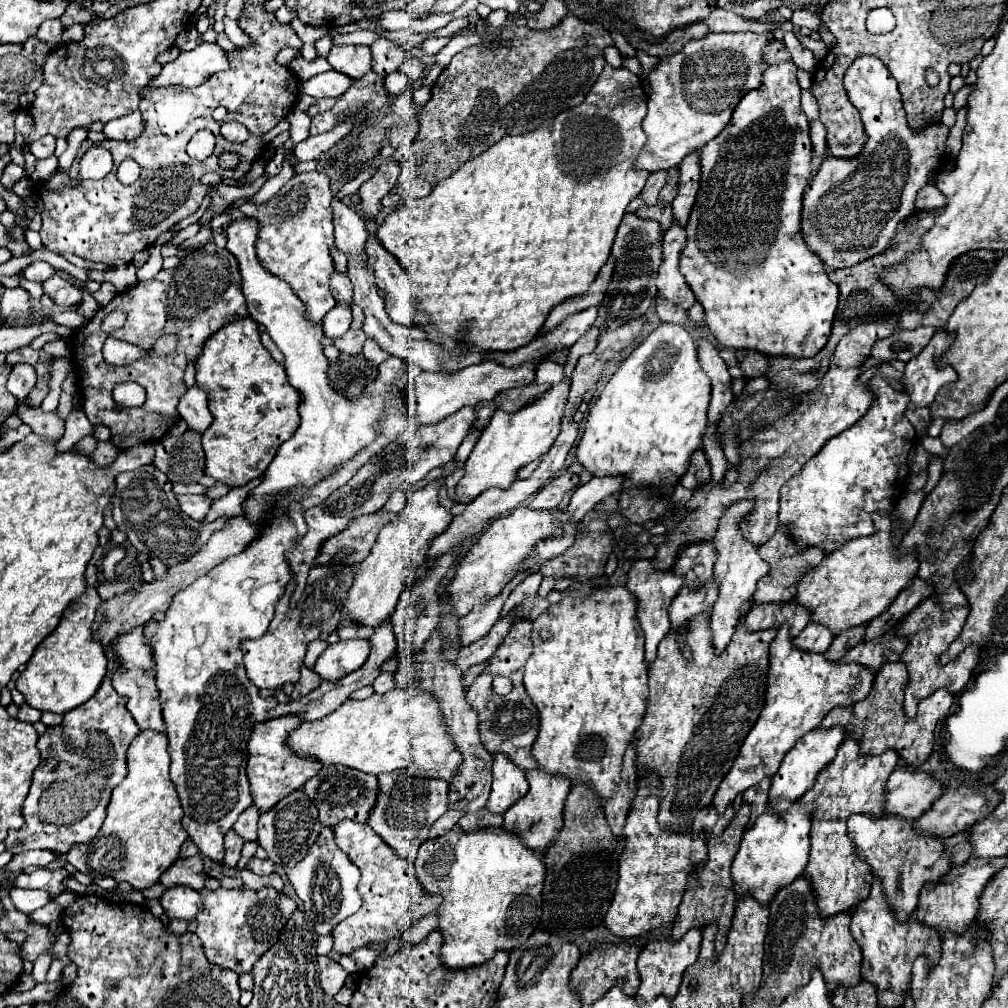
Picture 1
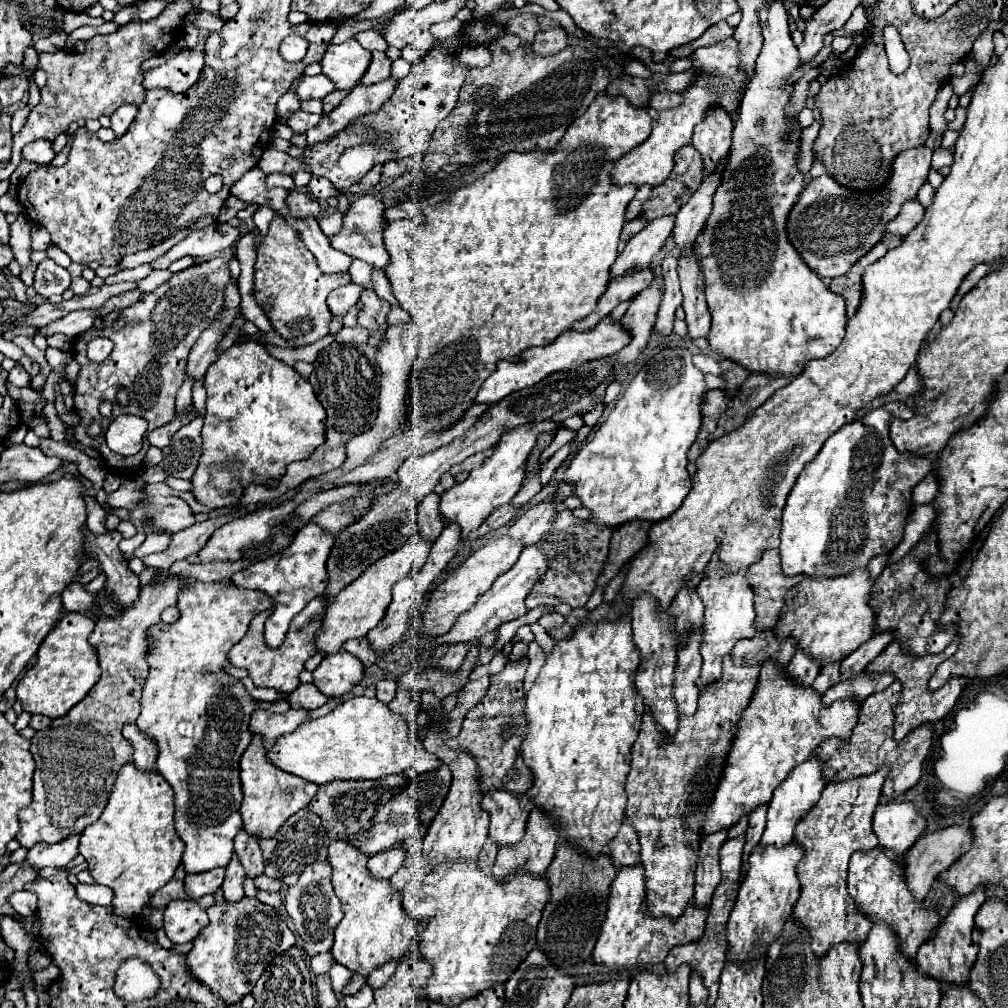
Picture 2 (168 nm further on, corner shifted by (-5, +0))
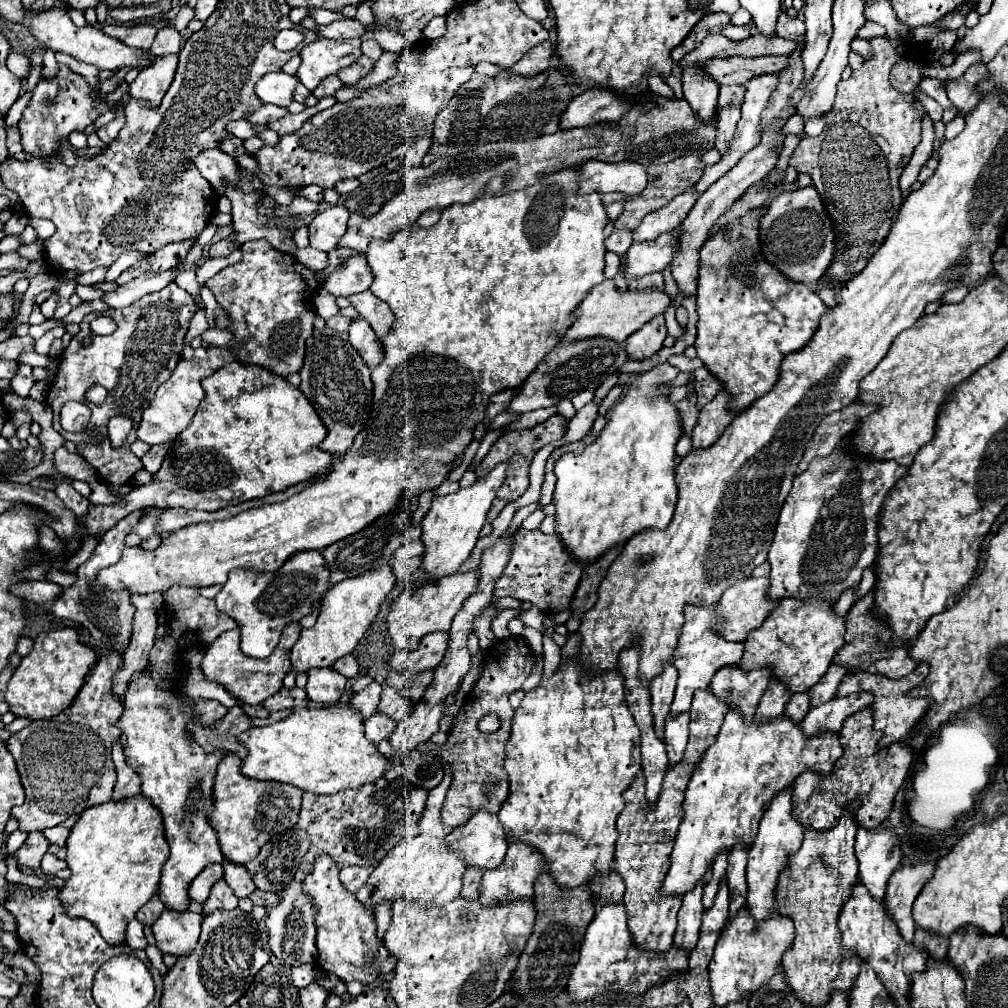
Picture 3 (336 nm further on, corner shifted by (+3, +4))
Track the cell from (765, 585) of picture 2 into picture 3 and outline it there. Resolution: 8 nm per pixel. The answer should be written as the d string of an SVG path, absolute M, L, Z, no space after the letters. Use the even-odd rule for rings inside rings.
M764 562L752 570L752 574L744 580L738 580L732 588L728 588L720 598L720 614L726 618L726 624L720 628L720 634L726 640L744 642L748 632L762 626L766 616L776 608L778 600L772 600L768 596L768 582L770 582L770 564Z

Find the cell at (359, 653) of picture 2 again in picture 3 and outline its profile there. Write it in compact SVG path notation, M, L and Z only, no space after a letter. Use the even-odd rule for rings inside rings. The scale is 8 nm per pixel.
M352 654L340 658L336 664L334 664L334 670L338 670L340 674L344 674L346 678L356 678L358 676L358 662Z

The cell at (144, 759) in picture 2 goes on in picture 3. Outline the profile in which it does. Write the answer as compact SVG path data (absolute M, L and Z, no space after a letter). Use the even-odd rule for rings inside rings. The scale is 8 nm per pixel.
M120 742L112 744L112 760L116 766L116 774L118 774L118 782L114 786L112 798L140 794L140 776L136 776L136 772L132 772L132 768L128 768L128 762L124 760L124 750L120 748Z

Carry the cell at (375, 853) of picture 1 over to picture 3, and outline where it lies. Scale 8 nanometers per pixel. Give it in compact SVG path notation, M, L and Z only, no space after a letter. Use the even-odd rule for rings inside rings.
M320 854L314 860L314 870L304 880L304 892L310 894L316 902L318 916L316 916L316 948L318 960L316 964L324 972L332 972L340 976L342 982L374 982L380 974L390 974L396 968L396 956L388 952L382 940L376 934L376 918L374 908L368 908L356 900L356 894L346 892L344 884L340 884L336 862L328 854Z

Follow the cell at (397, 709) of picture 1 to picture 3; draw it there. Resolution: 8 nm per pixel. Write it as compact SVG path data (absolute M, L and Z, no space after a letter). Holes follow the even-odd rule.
M350 702L294 708L288 718L264 728L250 728L238 740L248 748L248 756L242 760L242 774L256 780L288 782L314 794L360 788L384 776L392 766L390 758L378 752L378 744L364 736L364 716Z

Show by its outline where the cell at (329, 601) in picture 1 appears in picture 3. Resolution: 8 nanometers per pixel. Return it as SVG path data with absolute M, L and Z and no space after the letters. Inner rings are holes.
M292 622L284 628L278 646L274 648L274 652L264 658L264 660L256 660L250 656L244 656L240 652L240 630L228 630L224 632L212 646L208 646L204 660L202 660L202 672L206 674L208 680L222 684L232 696L236 696L240 702L248 702L248 704L260 704L262 700L266 700L268 696L274 696L280 688L282 688L282 680L284 676L290 672L292 664L288 660L288 652L292 648L292 644L296 644L298 634L300 634L302 626L298 622Z

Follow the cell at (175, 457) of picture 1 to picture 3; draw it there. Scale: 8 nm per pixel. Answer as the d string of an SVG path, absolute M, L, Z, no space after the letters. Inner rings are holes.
M170 440L170 442L166 442L166 444L152 446L152 448L150 448L150 452L142 456L144 470L148 470L148 472L152 472L152 474L154 474L154 472L158 472L158 470L160 470L160 464L162 464L162 462L164 462L164 458L168 456L168 452L174 448L174 444L176 444L176 440Z

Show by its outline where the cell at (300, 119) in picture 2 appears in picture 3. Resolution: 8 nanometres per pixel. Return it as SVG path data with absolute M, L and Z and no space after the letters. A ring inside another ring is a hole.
M264 104L264 106L258 108L254 114L250 114L248 120L250 120L252 124L268 124L268 122L272 122L272 120L280 120L280 118L284 118L286 114L288 114L288 110L282 108L282 106Z

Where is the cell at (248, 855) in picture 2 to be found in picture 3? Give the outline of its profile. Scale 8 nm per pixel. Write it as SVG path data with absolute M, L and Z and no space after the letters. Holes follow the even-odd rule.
M224 860L222 866L224 866L224 878L228 880L228 886L234 890L234 894L238 898L250 896L252 888L256 888L256 886L252 882L252 876L248 876L246 866L242 866L242 864L228 864L228 860Z

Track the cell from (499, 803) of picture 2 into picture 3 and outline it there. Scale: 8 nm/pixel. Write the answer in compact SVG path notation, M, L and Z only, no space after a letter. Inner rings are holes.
M476 810L466 824L454 828L448 834L448 842L454 850L464 854L462 858L468 866L482 870L500 866L508 850L506 832L500 828L498 816L486 810Z

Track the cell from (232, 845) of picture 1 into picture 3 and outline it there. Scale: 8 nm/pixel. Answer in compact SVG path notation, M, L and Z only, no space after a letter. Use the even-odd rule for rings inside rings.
M220 878L214 886L212 886L212 892L208 896L208 900L204 902L204 910L202 914L210 914L218 908L224 908L224 910L234 910L238 906L238 896L232 892L232 888L228 888L228 884L224 882L224 878Z

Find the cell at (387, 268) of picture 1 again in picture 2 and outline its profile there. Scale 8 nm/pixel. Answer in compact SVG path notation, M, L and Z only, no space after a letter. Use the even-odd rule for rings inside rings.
M370 192L370 194L364 194L360 198L356 198L348 212L344 214L342 218L342 230L334 236L328 236L330 244L334 250L338 252L344 252L352 258L358 258L358 260L366 260L368 264L372 264L374 268L386 268L388 264L388 252L384 248L384 242L382 242L382 218L384 218L384 204L382 200Z

